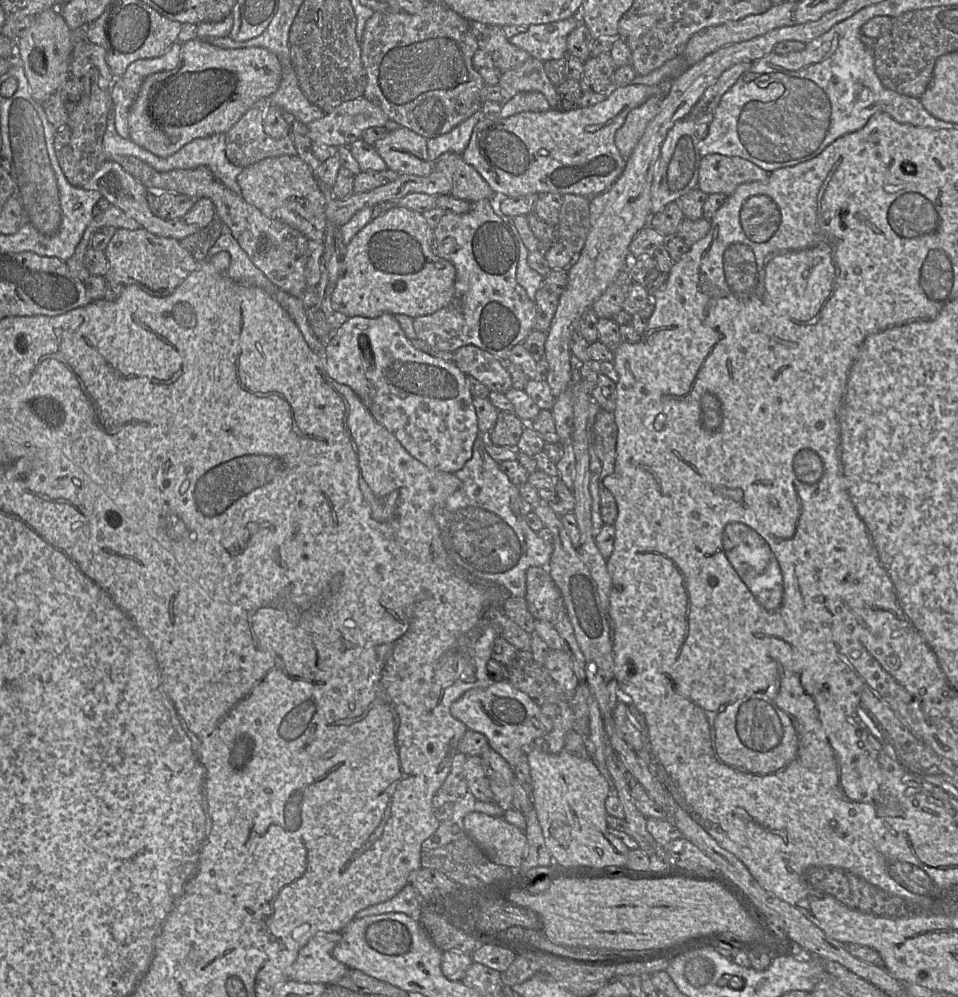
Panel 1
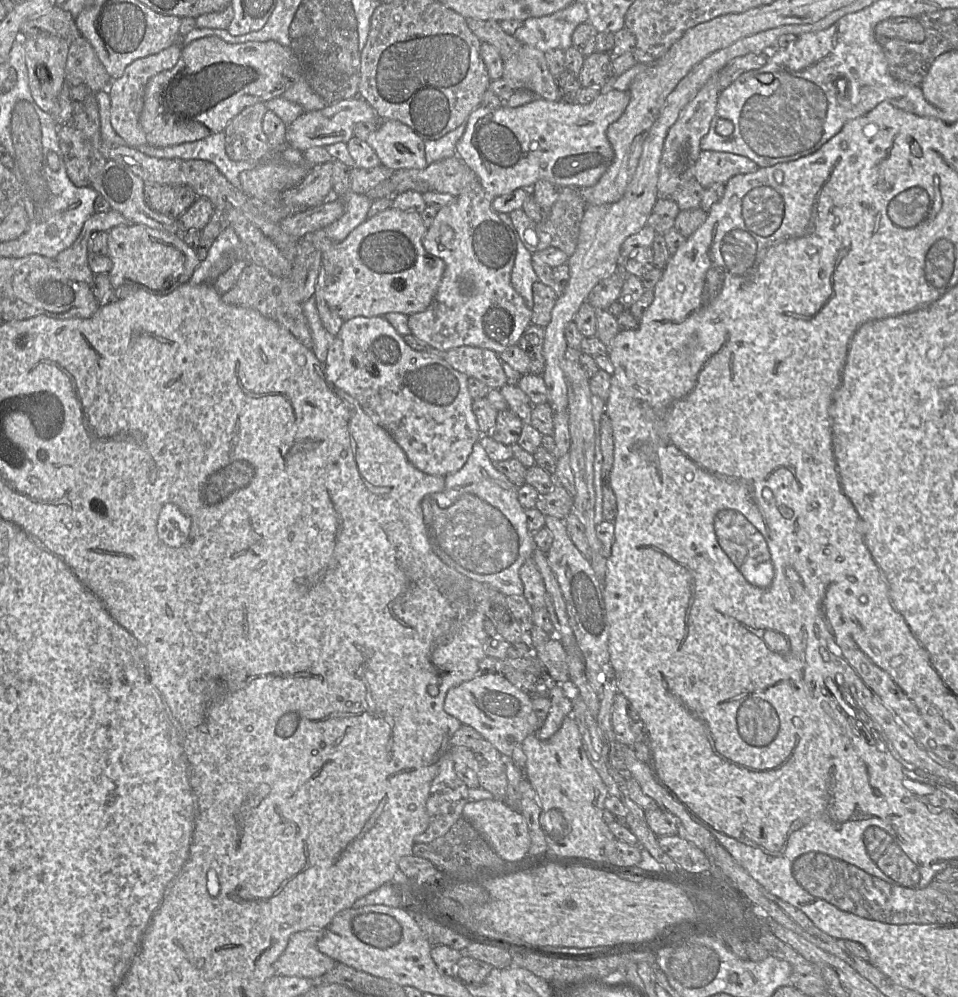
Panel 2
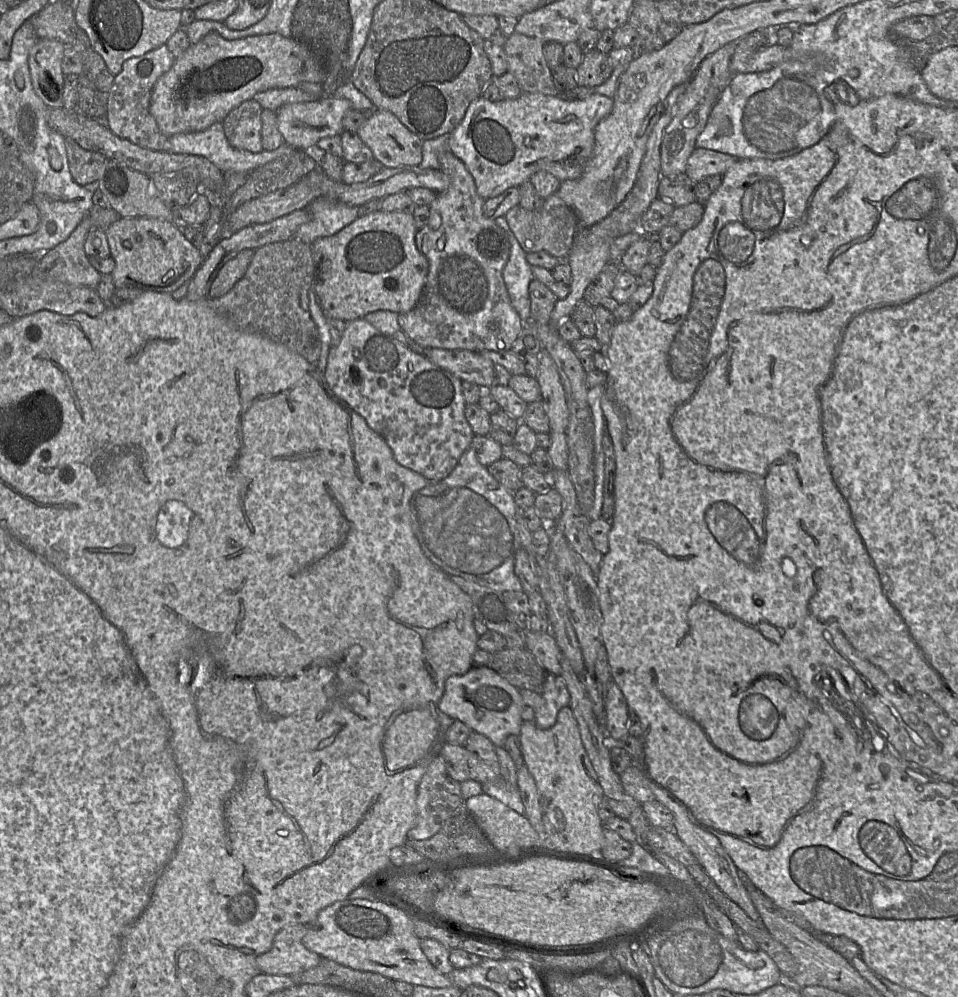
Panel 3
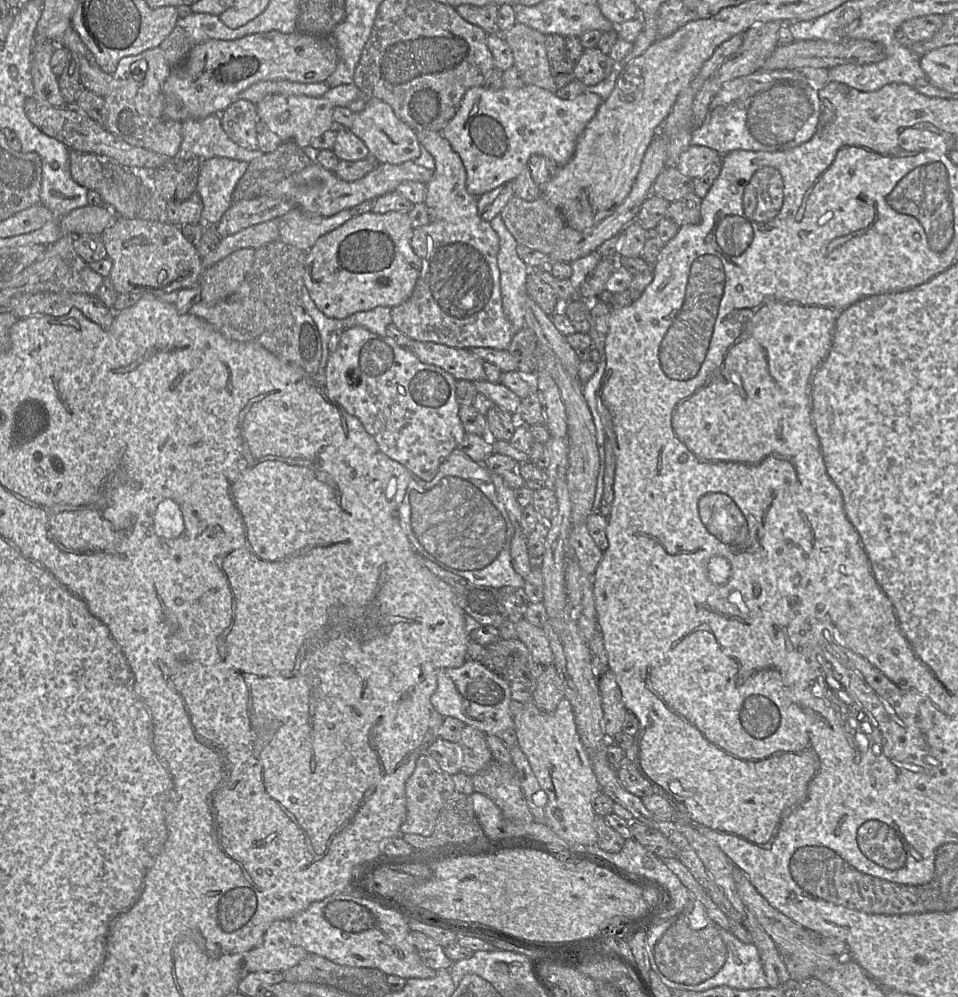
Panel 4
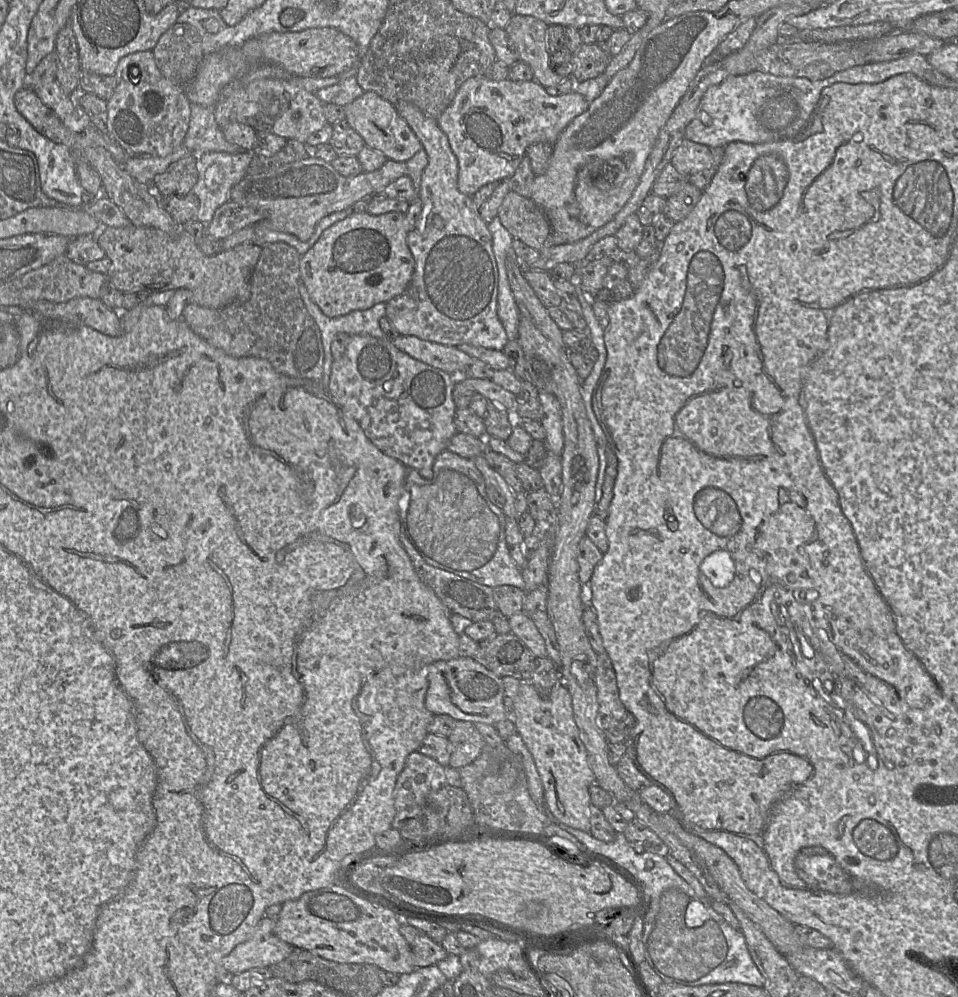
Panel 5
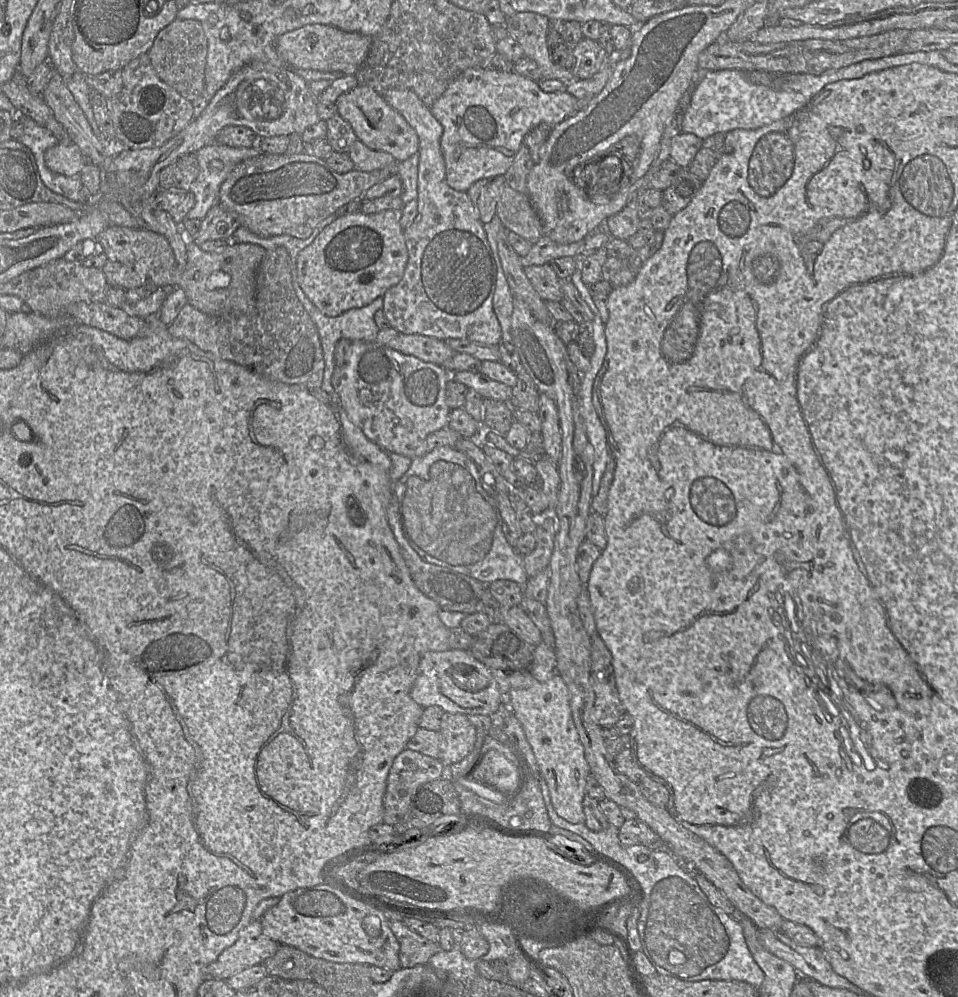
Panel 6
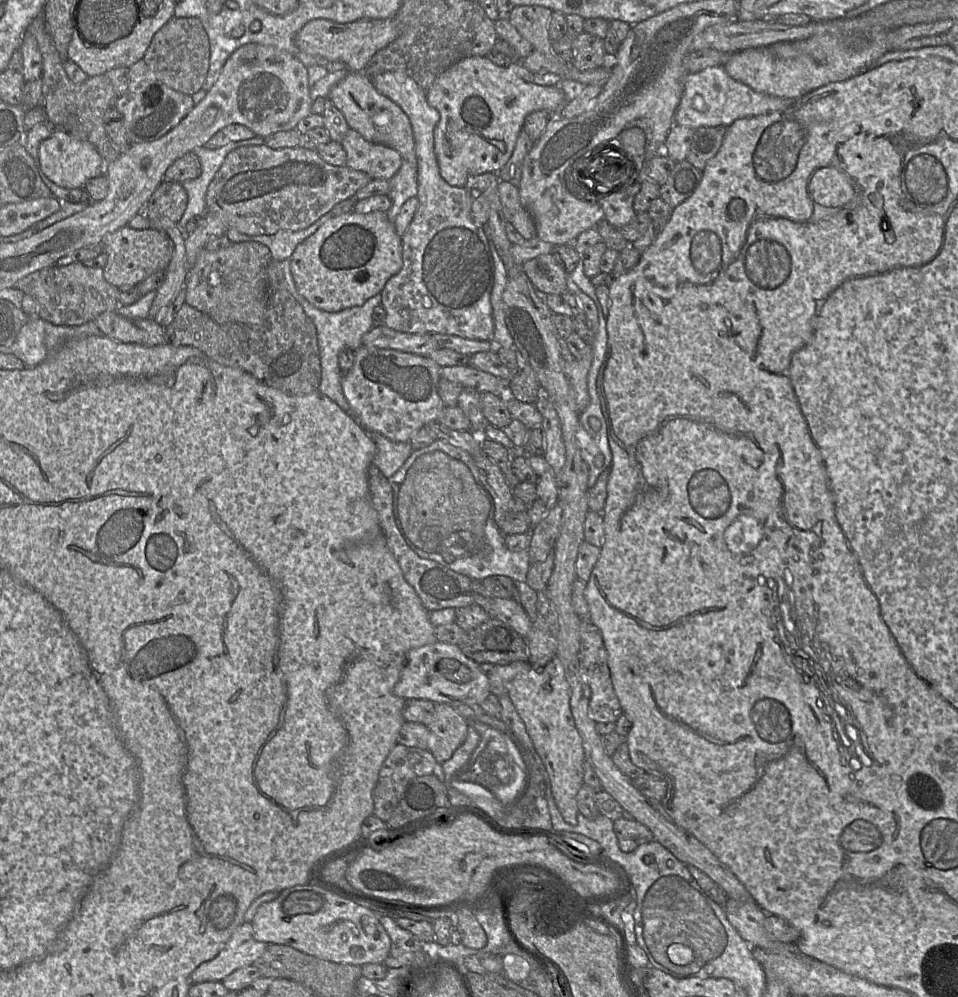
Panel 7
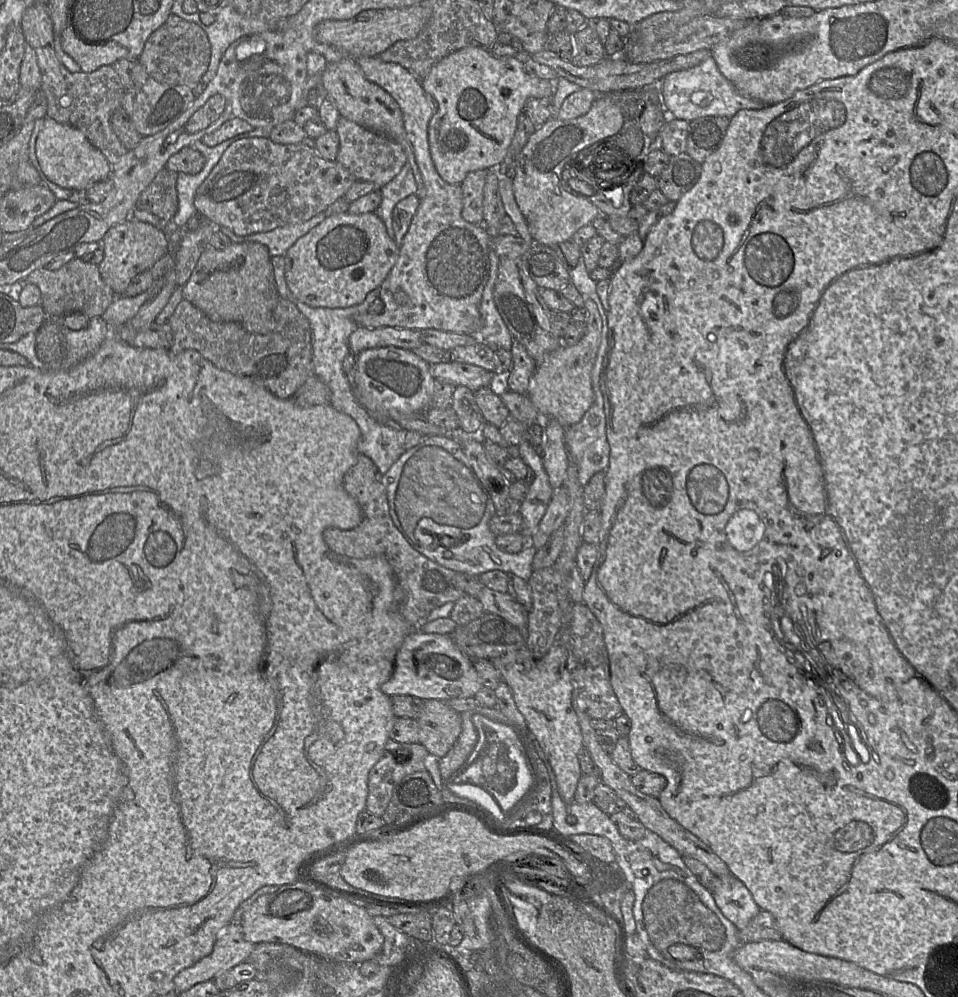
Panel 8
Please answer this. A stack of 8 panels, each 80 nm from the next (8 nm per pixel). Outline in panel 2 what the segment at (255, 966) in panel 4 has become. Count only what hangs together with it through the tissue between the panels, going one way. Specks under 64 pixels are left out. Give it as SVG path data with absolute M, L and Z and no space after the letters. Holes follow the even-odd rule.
M309 929L293 934L286 949L274 963L275 976L318 979L332 970L336 965L336 961L322 954L317 948L317 943L324 934L325 929Z

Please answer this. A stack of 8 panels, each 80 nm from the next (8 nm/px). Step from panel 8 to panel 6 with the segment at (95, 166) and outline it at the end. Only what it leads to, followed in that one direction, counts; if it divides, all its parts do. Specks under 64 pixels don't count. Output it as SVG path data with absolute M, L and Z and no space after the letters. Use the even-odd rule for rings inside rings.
M69 140L59 141L45 152L45 164L55 174L73 176L81 173L87 163L77 145Z

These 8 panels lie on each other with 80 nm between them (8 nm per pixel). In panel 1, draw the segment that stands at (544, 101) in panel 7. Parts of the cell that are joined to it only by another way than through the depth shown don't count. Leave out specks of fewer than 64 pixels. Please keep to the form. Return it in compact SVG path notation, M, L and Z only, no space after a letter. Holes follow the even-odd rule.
M669 82L658 85L615 86L609 96L593 106L569 111L521 112L497 119L481 117L461 154L489 184L496 197L560 193L592 198L609 189L621 176L626 161L615 145L615 133L628 113L656 95L668 94Z

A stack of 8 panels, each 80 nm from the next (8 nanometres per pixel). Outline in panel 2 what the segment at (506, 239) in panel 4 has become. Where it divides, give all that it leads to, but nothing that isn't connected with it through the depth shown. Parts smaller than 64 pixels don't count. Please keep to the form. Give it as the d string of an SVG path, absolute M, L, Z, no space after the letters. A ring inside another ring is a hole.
M498 213L502 221L511 227L516 234L517 253L515 263L511 272L511 284L518 294L525 300L529 308L533 307L532 285L538 281L538 277L532 266L532 253L524 246L521 241L512 220L508 213Z

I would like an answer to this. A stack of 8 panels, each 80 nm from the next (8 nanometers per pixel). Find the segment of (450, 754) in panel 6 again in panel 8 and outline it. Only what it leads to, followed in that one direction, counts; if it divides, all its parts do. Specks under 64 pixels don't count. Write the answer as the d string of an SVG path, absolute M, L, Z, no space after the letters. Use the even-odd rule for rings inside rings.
M437 699L423 701L423 709L416 719L420 728L420 743L429 753L442 758L461 733L460 713L445 701Z

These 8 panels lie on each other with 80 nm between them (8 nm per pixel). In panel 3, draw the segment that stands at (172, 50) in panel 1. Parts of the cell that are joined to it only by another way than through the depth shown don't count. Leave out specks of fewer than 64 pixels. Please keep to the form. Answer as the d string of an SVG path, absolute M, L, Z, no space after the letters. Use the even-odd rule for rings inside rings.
M162 45L142 56L132 57L123 63L122 70L114 77L106 94L105 124L117 136L150 150L168 151L169 138L164 135L150 113L150 99L157 80L166 73L175 57L166 45Z

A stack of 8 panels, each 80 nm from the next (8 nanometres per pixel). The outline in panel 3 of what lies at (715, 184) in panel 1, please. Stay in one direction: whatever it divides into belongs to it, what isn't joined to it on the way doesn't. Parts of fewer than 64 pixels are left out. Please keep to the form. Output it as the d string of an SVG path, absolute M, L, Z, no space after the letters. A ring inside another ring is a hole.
M696 147L688 158L685 173L698 183L712 175L723 176L735 161L736 158L732 155Z

